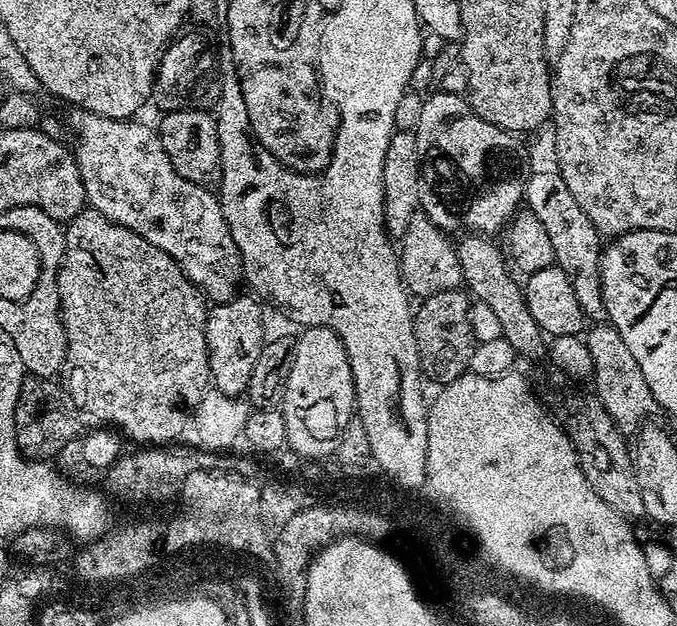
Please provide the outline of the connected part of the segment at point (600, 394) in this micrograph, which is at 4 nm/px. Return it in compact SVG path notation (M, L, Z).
M607 322L593 323L587 329L586 339L590 358L594 362L590 381L591 387L596 387L593 388L594 395L600 399L606 414L617 427L621 430L639 429L645 421L655 417L652 415L658 412L658 405L654 394L650 394L650 386L646 386L646 377L642 375L642 369L638 367L634 354L630 354L626 342L622 342L622 334L618 334L616 327Z

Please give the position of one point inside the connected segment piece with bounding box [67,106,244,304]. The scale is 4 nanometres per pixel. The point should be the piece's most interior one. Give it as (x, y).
(126, 174)

